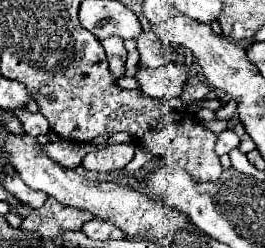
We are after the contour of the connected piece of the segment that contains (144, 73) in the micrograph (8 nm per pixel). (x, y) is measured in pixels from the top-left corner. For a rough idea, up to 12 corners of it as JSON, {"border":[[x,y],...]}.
{"border":[[171,64],[139,68],[141,92],[151,98],[179,96],[189,72]]}

